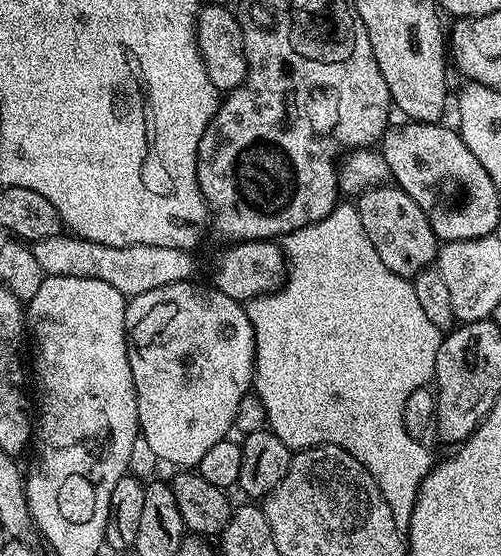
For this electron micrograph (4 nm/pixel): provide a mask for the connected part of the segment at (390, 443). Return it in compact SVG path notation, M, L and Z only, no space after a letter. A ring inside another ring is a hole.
M342 200L334 207L324 220L314 222L311 226L305 226L294 230L284 238L284 253L288 263L288 277L280 290L272 294L263 294L261 298L252 298L245 303L246 315L254 329L254 384L253 393L264 404L268 429L272 431L291 452L307 450L313 446L343 446L376 480L376 488L380 488L380 496L388 500L388 508L392 508L392 516L399 528L409 527L410 517L416 504L416 496L422 487L422 481L430 475L432 461L430 462L430 450L422 442L417 442L410 435L406 427L406 401L425 384L434 378L434 365L436 364L436 352L440 348L443 335L438 327L428 320L424 308L420 308L420 300L416 300L413 281L396 276L392 268L384 265L376 248L372 248L372 240L364 232L364 224L358 215L358 207L353 201Z

